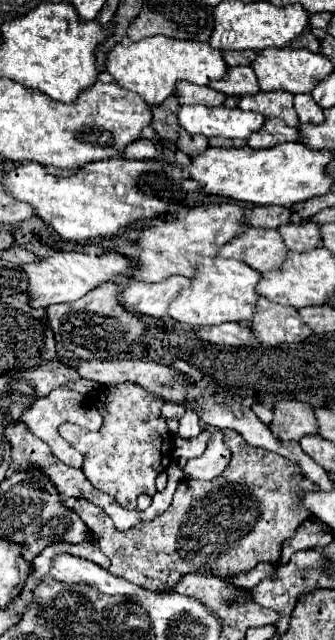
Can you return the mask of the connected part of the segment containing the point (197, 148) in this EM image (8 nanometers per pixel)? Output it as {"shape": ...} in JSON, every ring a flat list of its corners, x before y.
{"shape":[[180,130,176,146,178,146,178,150,186,152,188,156,196,156,196,154,210,148,210,144,208,144,208,140,204,140,204,136,192,136,192,134,184,132,184,130]]}

